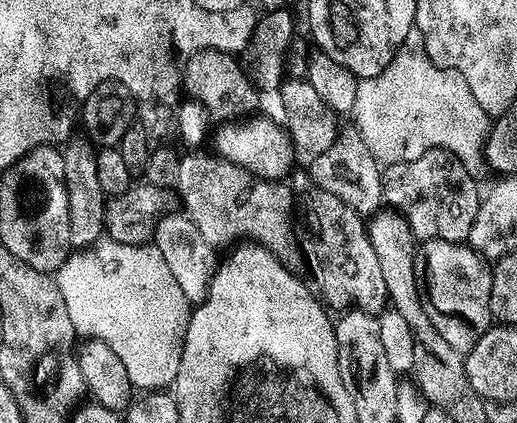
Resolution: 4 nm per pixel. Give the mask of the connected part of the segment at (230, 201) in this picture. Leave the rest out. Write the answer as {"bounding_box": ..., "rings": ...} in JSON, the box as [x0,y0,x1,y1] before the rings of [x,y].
{"bounding_box":[174,154,298,262],"rings":[[[216,154],[210,156],[181,155],[178,166],[178,180],[174,191],[187,217],[198,226],[199,234],[215,250],[222,250],[227,244],[239,245],[242,242],[251,242],[272,252],[284,262],[290,262],[298,256],[298,240],[294,235],[294,193],[287,183],[269,182],[244,168],[221,159]]]}

